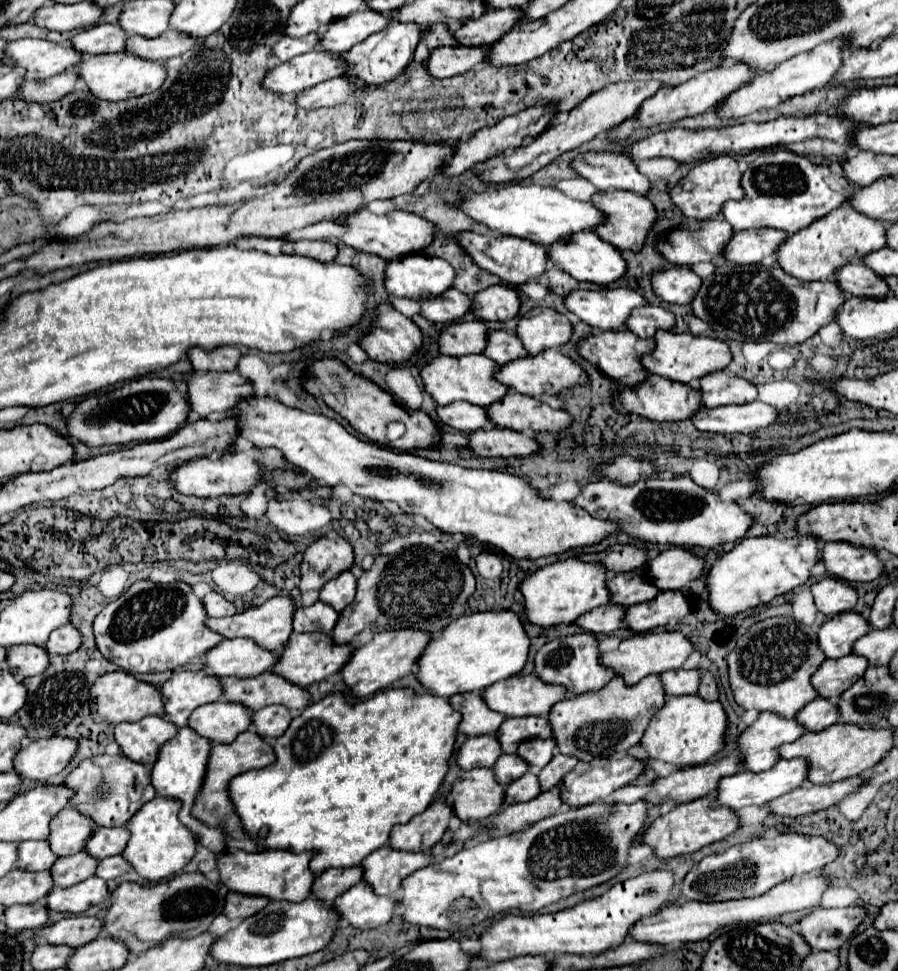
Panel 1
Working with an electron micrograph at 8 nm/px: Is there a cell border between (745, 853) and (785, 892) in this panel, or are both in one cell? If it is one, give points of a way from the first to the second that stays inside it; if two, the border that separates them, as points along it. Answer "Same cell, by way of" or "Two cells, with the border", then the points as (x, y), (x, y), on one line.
Two cells, with the border (682, 900), (724, 902), (729, 900), (756, 898), (767, 894), (767, 892), (771, 891), (776, 885), (789, 881)

